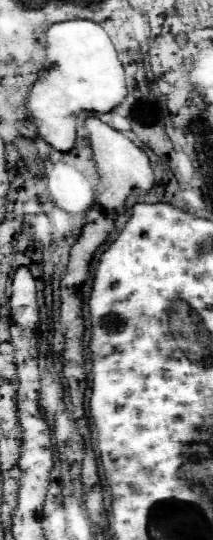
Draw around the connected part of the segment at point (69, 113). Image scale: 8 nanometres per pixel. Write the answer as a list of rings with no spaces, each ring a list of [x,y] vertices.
[[[91,20],[57,22],[47,30],[47,58],[31,88],[27,108],[37,120],[39,136],[55,150],[67,152],[75,144],[75,124],[81,110],[111,112],[125,98],[125,70],[107,32]]]

